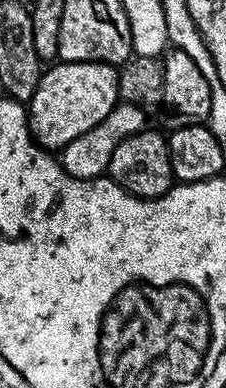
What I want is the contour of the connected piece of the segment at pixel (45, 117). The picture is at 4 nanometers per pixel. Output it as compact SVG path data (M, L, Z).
M55 62L37 82L33 98L26 101L27 125L41 148L61 150L85 130L93 130L109 110L120 103L119 68L105 62Z

